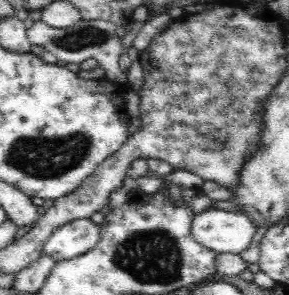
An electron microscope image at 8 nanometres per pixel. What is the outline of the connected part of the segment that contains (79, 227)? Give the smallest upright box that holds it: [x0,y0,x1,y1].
[44,218,99,261]

